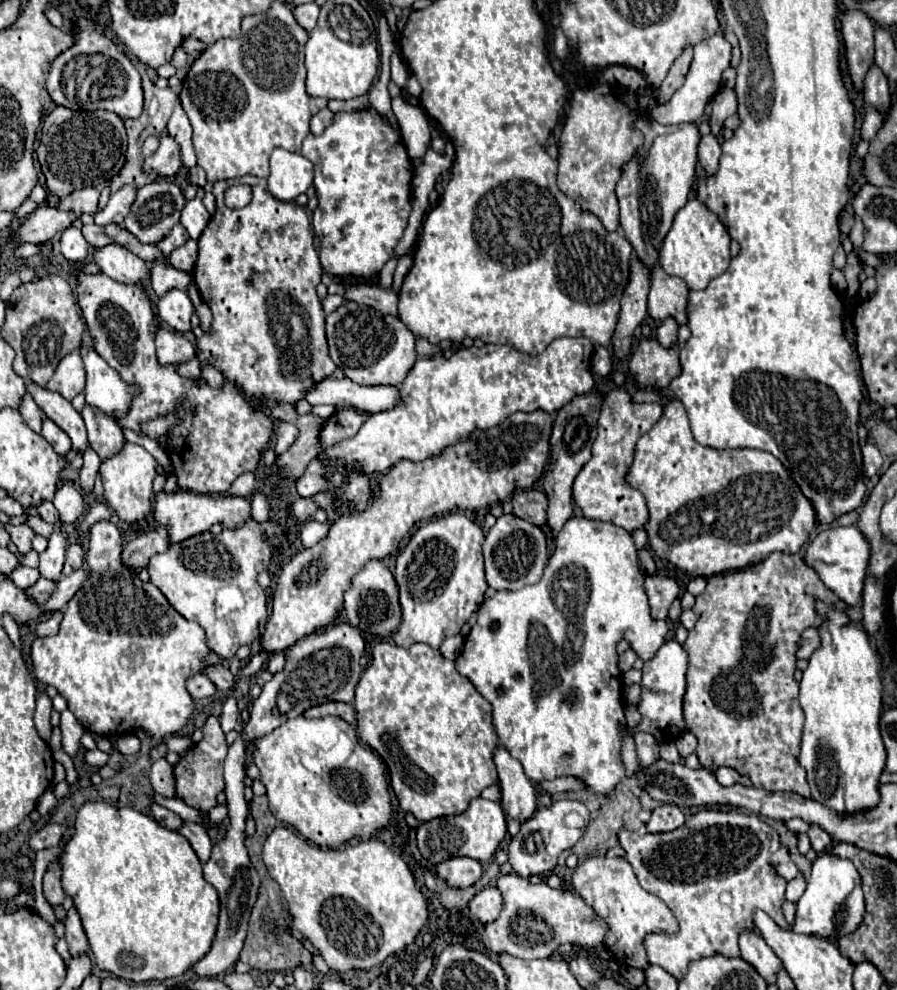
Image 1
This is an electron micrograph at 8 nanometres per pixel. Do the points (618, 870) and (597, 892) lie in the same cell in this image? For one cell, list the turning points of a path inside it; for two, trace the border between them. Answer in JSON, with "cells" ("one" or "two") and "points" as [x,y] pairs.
{"cells":"one","points":[[611,883]]}

